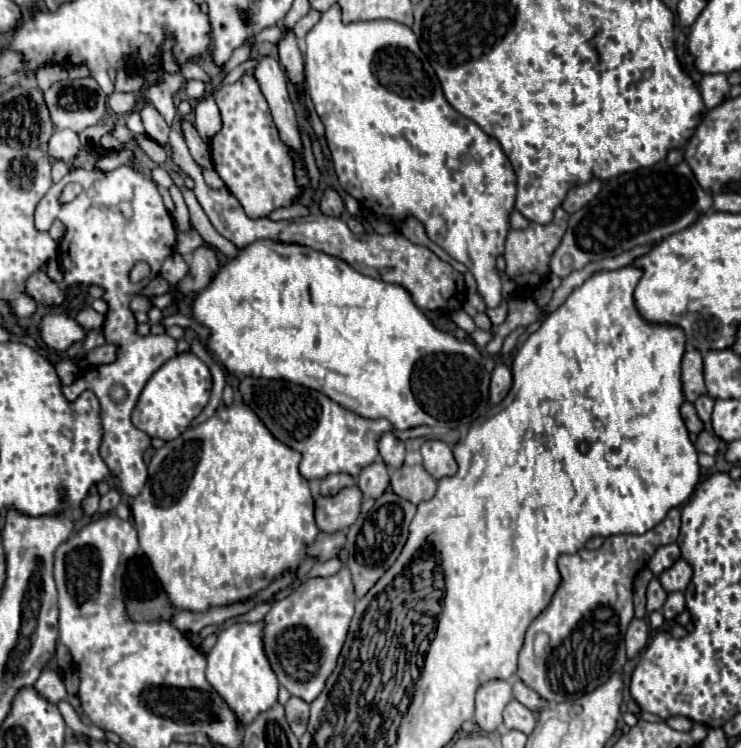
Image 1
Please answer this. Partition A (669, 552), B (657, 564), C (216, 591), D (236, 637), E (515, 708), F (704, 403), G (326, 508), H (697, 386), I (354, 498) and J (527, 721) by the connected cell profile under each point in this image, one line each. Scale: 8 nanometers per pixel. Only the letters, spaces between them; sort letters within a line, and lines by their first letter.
A B
C
D
E J
F
G I
H

